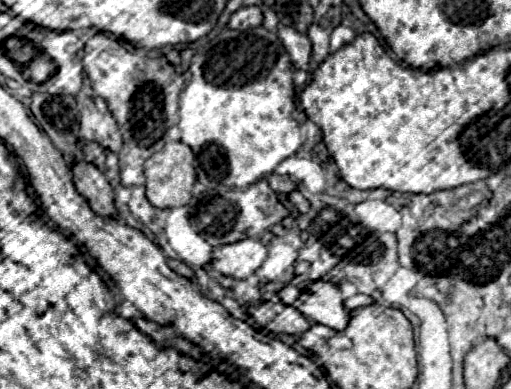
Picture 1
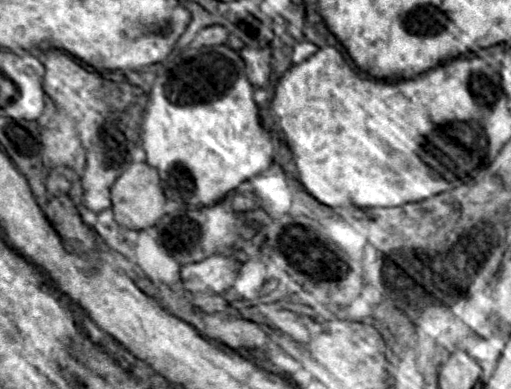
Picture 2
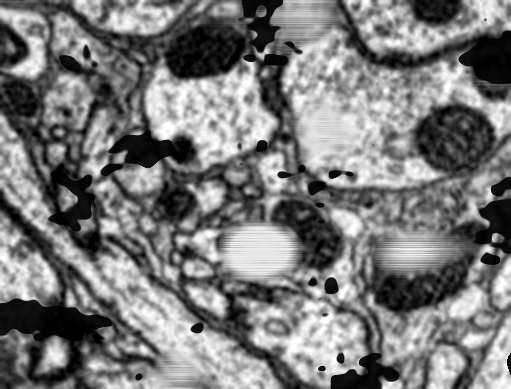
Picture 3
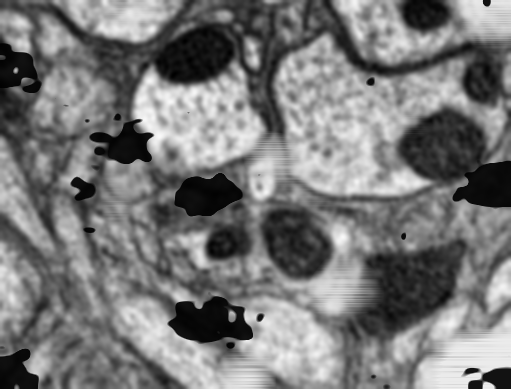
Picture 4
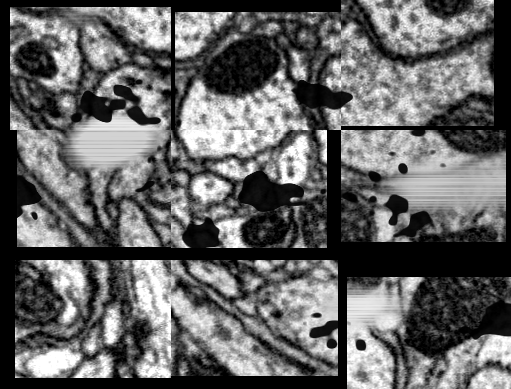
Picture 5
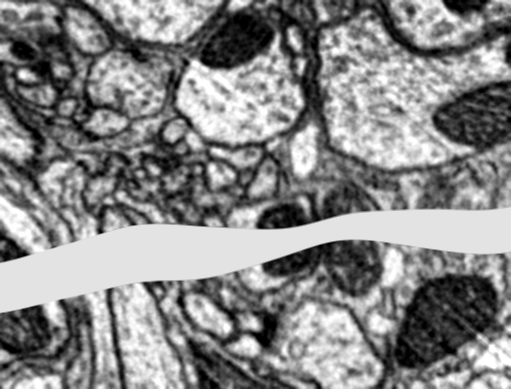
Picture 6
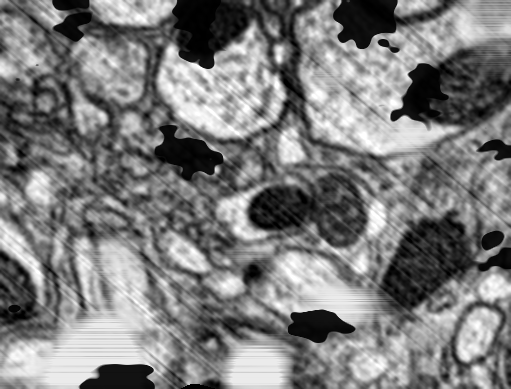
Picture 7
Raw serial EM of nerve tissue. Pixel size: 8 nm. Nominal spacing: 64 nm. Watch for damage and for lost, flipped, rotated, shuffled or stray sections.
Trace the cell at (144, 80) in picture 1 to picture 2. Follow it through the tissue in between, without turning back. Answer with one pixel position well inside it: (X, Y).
(106, 111)

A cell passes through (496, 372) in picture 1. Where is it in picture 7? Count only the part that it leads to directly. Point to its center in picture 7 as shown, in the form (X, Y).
(477, 337)

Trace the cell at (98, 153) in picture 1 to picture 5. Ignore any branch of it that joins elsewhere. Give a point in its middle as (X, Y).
(99, 178)

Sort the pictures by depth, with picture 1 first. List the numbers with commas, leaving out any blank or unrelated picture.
1, 2, 3, 4, 5, 6, 7

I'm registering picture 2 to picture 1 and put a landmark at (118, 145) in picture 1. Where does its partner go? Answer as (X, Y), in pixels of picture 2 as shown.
(83, 168)

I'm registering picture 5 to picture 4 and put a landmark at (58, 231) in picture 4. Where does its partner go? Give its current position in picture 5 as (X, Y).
(123, 225)

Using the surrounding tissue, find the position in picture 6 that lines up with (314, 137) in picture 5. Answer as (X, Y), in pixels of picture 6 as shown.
(325, 121)

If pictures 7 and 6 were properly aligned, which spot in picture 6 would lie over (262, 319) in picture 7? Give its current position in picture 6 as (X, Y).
(273, 379)

